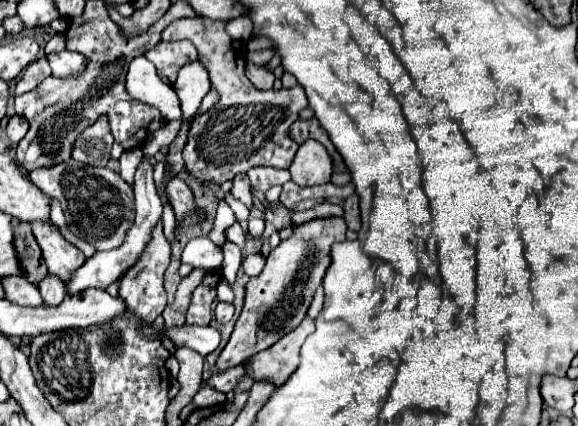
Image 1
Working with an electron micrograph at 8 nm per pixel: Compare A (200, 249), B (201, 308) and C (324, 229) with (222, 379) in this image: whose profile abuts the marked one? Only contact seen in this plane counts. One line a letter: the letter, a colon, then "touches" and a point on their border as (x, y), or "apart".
A: apart
B: apart
C: touches (230, 367)

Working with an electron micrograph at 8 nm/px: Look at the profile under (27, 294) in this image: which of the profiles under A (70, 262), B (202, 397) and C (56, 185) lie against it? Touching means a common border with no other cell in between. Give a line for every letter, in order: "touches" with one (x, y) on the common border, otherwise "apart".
A: apart
B: apart
C: apart

